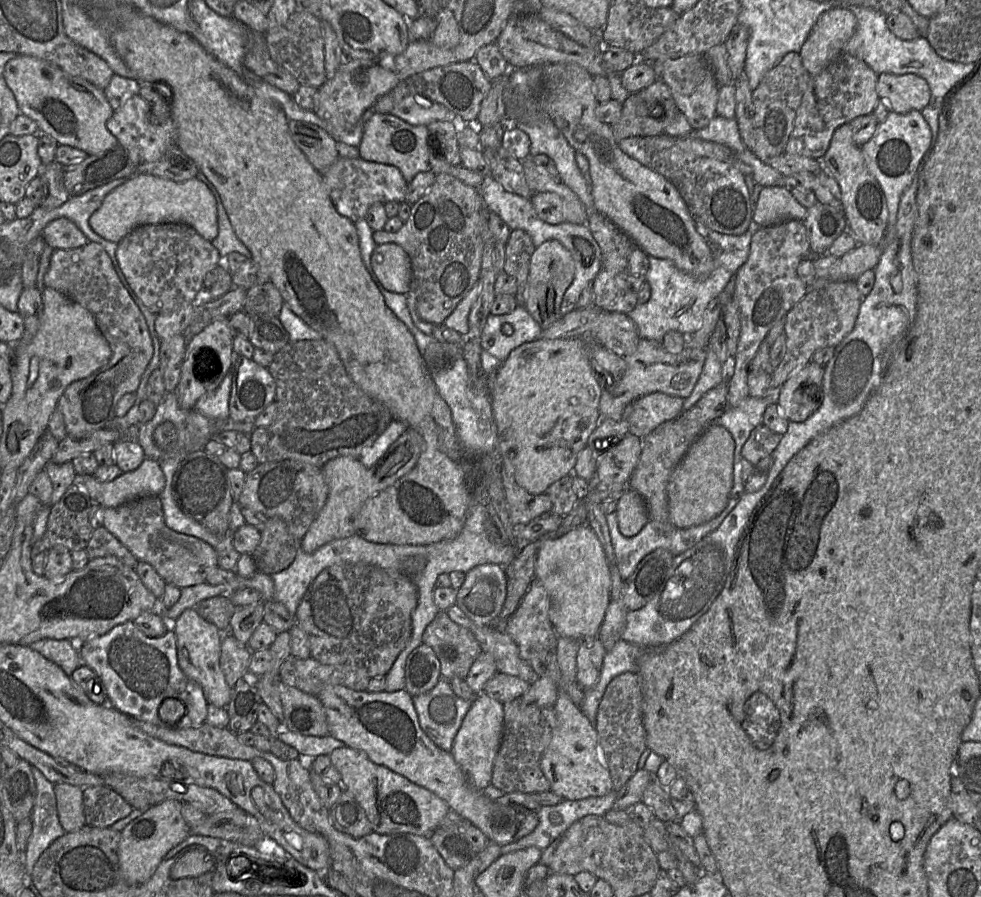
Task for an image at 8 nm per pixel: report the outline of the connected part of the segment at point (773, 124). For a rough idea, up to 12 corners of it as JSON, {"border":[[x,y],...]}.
{"border":[[798,52],[753,91],[753,153],[784,153],[810,75]]}

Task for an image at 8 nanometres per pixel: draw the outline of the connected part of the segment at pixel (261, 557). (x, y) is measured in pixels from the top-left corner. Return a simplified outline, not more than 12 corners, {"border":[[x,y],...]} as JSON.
{"border":[[268,518],[252,553],[257,570],[288,568],[300,548],[286,523]]}

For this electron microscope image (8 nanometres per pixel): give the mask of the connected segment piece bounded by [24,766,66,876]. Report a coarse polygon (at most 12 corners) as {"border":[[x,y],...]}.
{"border":[[31,766],[36,796],[24,852],[31,876],[41,854],[66,831],[54,783]]}

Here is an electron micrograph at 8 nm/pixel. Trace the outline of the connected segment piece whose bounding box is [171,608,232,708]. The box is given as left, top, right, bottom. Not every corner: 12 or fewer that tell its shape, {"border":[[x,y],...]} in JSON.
{"border":[[186,609],[171,623],[178,665],[226,708],[224,632]]}

